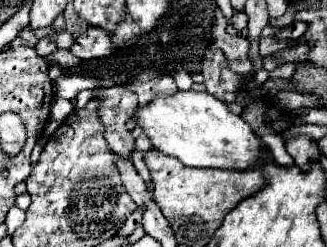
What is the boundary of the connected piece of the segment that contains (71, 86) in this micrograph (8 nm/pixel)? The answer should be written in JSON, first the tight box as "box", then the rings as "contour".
{"box":[53,76,99,100],"contour":[[[59,76],[53,82],[53,92],[59,98],[67,98],[73,100],[81,90],[85,88],[97,88],[99,84],[93,78],[85,78],[85,76]]]}

